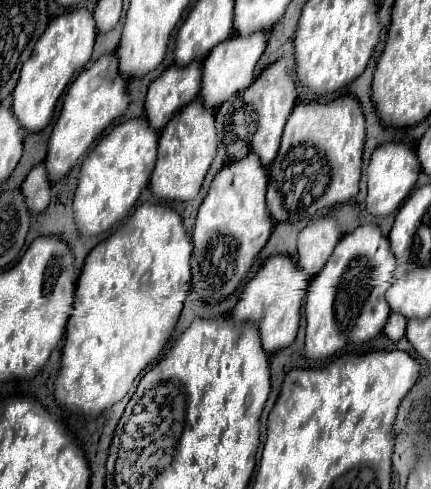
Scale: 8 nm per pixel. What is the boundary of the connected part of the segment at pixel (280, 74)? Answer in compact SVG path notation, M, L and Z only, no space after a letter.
M278 59L276 63L268 65L248 89L242 91L242 101L234 103L230 111L230 139L224 139L228 157L238 161L248 153L258 153L262 157L262 165L270 165L270 161L274 161L278 153L282 129L294 105L296 105L294 79L288 75L286 59Z

